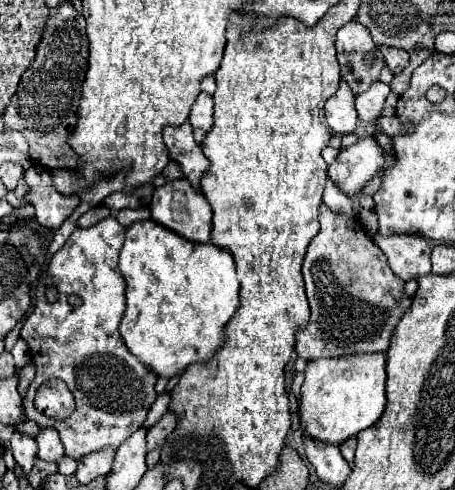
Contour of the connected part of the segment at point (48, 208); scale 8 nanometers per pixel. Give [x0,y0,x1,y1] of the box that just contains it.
[25,165,79,229]

